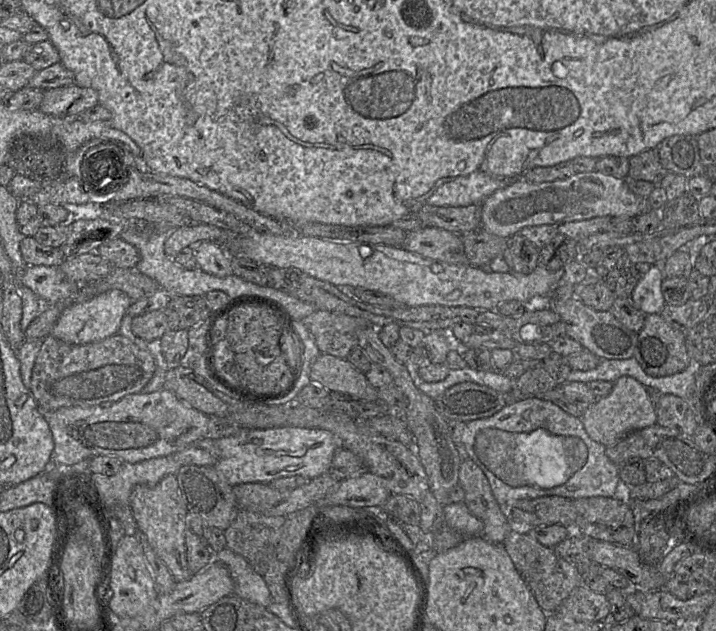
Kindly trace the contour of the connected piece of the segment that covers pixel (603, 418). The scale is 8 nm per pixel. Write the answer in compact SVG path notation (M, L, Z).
M621 376L613 382L611 392L607 396L597 398L582 412L580 418L587 434L594 441L608 447L632 431L655 424L656 412L645 386L631 376Z

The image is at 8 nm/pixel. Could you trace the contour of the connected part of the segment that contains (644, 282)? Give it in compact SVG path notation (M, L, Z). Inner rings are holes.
M659 264L642 267L642 276L631 294L633 305L645 315L662 311L665 301L661 292L663 271Z

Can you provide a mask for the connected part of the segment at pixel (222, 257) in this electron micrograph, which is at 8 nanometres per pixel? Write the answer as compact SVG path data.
M203 241L193 247L197 267L217 277L232 275L231 257L218 244Z

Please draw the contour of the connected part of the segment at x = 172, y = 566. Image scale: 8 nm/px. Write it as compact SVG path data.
M175 474L165 476L155 486L134 487L130 507L139 530L146 536L148 544L169 569L176 583L190 579L194 574L186 560L185 530L188 512Z

